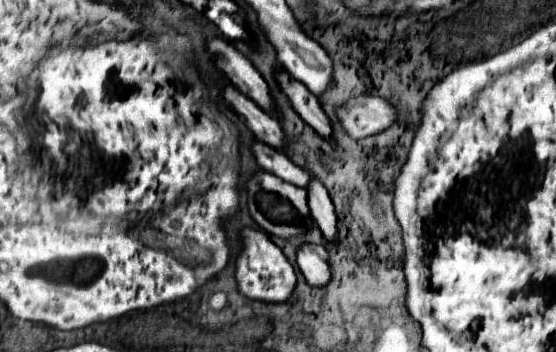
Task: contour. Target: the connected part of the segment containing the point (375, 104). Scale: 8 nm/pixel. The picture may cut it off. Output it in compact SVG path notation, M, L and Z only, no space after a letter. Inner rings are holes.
M352 97L336 109L336 117L352 139L364 139L390 127L396 119L396 109L380 97Z

